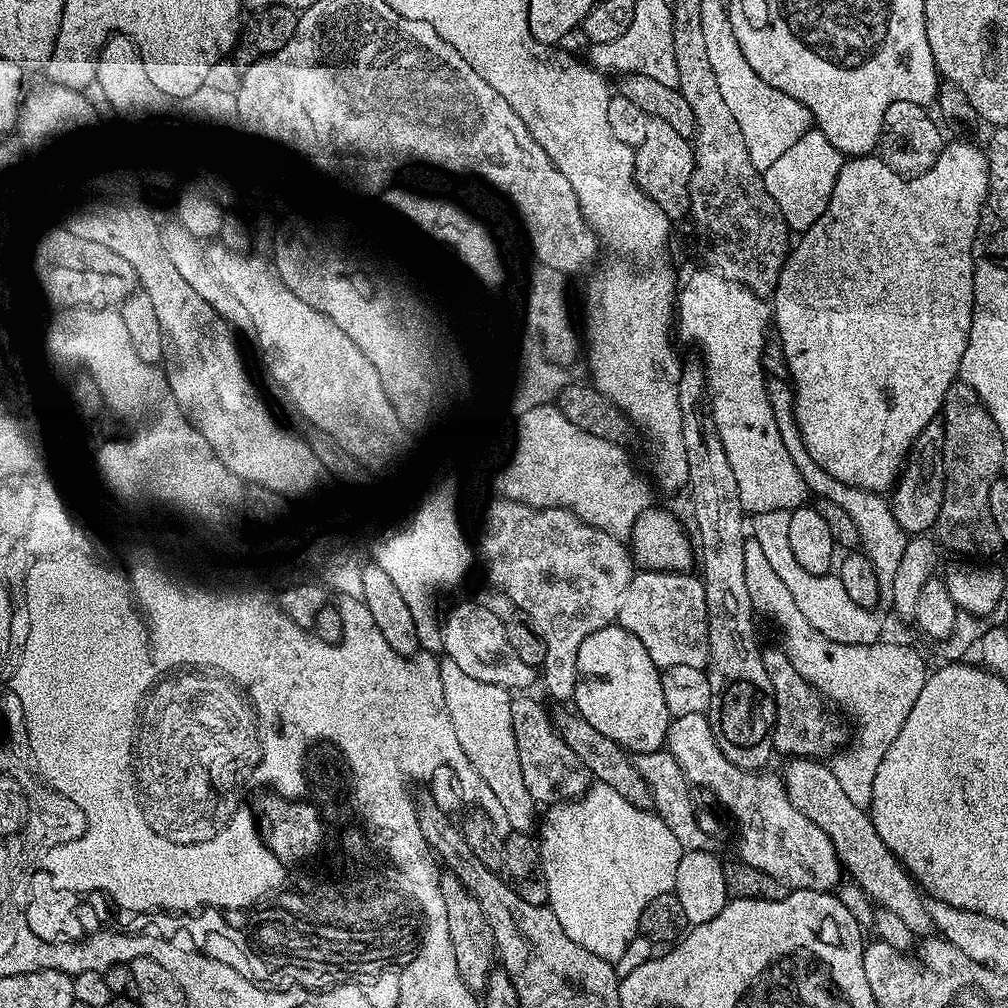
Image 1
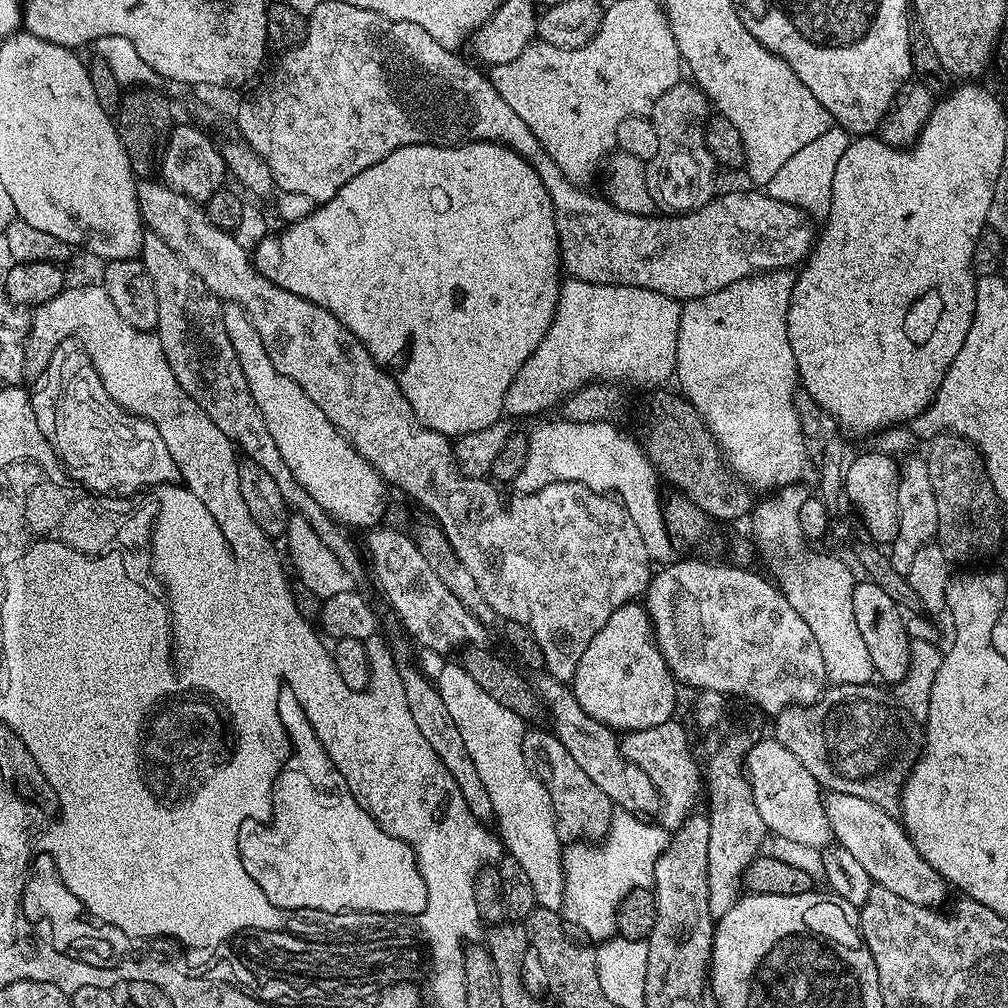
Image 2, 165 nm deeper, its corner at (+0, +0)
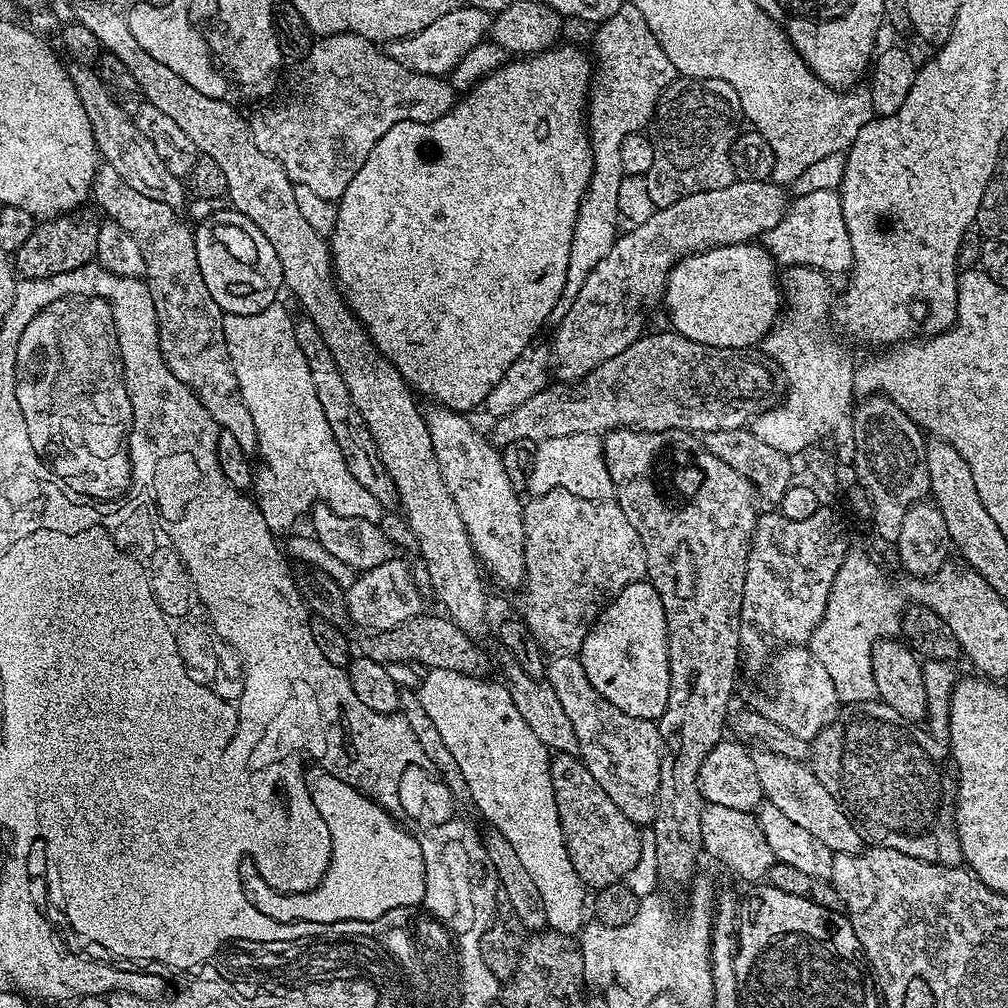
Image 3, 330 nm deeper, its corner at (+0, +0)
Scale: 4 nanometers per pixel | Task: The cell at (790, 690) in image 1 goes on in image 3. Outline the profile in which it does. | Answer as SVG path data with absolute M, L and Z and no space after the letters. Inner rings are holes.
M879 698L849 707L839 718L831 720L811 741L810 767L818 782L830 790L840 807L852 817L869 845L898 850L910 858L931 864L951 868L964 864L962 846L956 833L955 764L946 763L945 745L935 740L931 732L902 718L898 710L886 706Z

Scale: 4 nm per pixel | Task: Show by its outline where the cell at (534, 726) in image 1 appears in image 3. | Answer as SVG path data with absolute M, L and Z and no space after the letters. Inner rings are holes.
M555 753L550 759L550 782L554 786L554 802L564 831L566 860L574 866L585 889L597 890L627 878L640 857L641 829L638 825L610 802L610 794L594 782L594 774L590 774L579 755Z

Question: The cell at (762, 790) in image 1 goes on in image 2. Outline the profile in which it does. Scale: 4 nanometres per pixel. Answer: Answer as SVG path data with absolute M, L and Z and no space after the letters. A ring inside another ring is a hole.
M673 718L662 722L662 726L650 726L646 730L625 732L620 740L620 751L624 759L638 766L650 778L656 787L659 800L659 823L669 830L679 828L681 820L693 811L696 795L702 792L702 772L698 760L692 757L692 748L688 745L688 732Z

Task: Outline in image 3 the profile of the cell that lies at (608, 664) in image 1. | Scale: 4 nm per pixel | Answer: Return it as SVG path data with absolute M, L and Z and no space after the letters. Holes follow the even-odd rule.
M647 579L626 585L625 588L602 609L599 618L593 622L592 629L586 634L586 642L582 642L578 659L582 670L586 670L586 678L590 678L590 686L594 686L594 690L598 690L598 694L602 694L602 698L606 698L606 702L618 706L618 710L622 710L622 714L630 714L630 718L659 721L660 716L666 710L666 698L670 698L670 662L668 661L666 610L662 610L662 598L658 598L658 590L654 590L654 586L649 584Z

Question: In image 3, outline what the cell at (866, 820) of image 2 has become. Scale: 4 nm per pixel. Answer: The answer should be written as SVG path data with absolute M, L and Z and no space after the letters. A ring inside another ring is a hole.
M763 750L753 751L752 761L767 803L778 806L778 810L782 810L786 818L791 818L796 825L802 826L802 830L814 834L814 838L823 842L833 854L861 851L862 836L852 817L840 807L830 790L826 790L826 786L818 782L816 773L807 763L794 758L782 758L782 754Z

